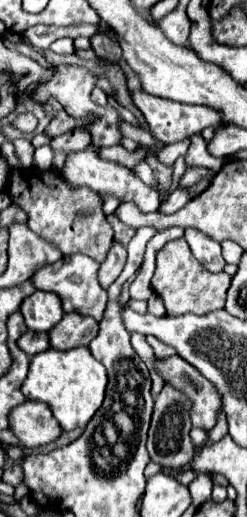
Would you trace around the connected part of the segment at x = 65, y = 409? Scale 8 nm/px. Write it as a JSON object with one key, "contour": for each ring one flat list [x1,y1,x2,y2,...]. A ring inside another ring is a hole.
{"contour":[[48,348,30,358,28,376,20,390,28,400,48,404,62,430,74,430,78,426,86,426,94,412,100,408,106,382,108,378,104,366,90,354,88,348,74,348,66,352]]}

